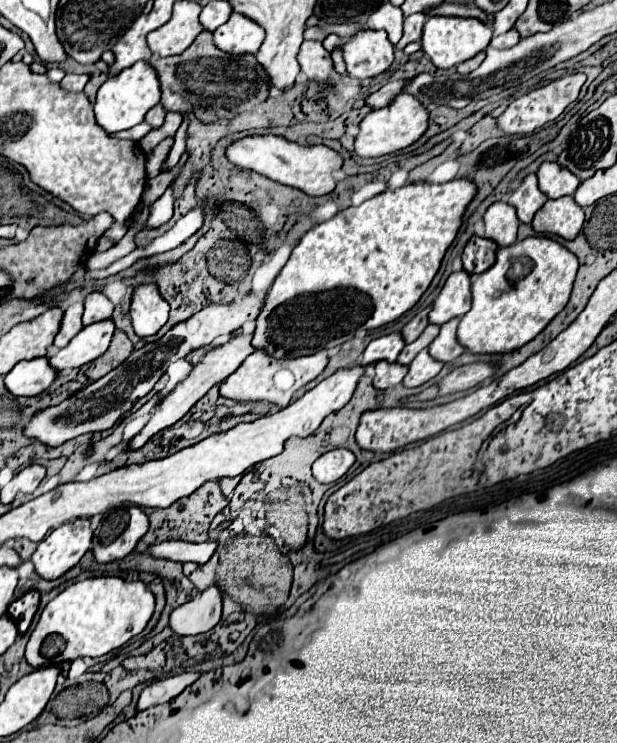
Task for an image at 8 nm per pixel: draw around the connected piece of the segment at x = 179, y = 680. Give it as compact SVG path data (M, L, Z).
M180 673L180 675L174 675L174 677L166 677L166 679L160 679L156 683L150 683L142 693L140 693L140 699L136 703L136 711L144 711L148 707L154 707L154 705L162 705L162 703L168 703L172 701L174 697L178 697L188 685L192 685L200 675L198 673Z

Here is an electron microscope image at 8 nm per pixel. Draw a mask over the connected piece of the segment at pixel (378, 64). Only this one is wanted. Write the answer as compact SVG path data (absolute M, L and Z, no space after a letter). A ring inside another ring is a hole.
M362 29L344 43L344 61L348 73L356 79L370 79L384 73L394 61L394 45L386 31Z

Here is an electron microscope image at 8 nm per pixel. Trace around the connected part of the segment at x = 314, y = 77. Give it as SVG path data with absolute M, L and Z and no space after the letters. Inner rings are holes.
M314 39L302 43L298 53L298 63L302 67L302 73L314 83L324 83L334 73L334 61L330 59L322 43Z

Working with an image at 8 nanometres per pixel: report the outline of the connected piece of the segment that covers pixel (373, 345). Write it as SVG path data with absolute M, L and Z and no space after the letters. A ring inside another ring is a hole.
M400 331L390 333L390 335L382 335L382 337L370 341L370 345L362 353L360 363L368 365L368 363L376 363L380 359L386 359L386 361L392 363L392 361L398 359L398 355L404 349L404 345L406 345L406 341L404 341Z

